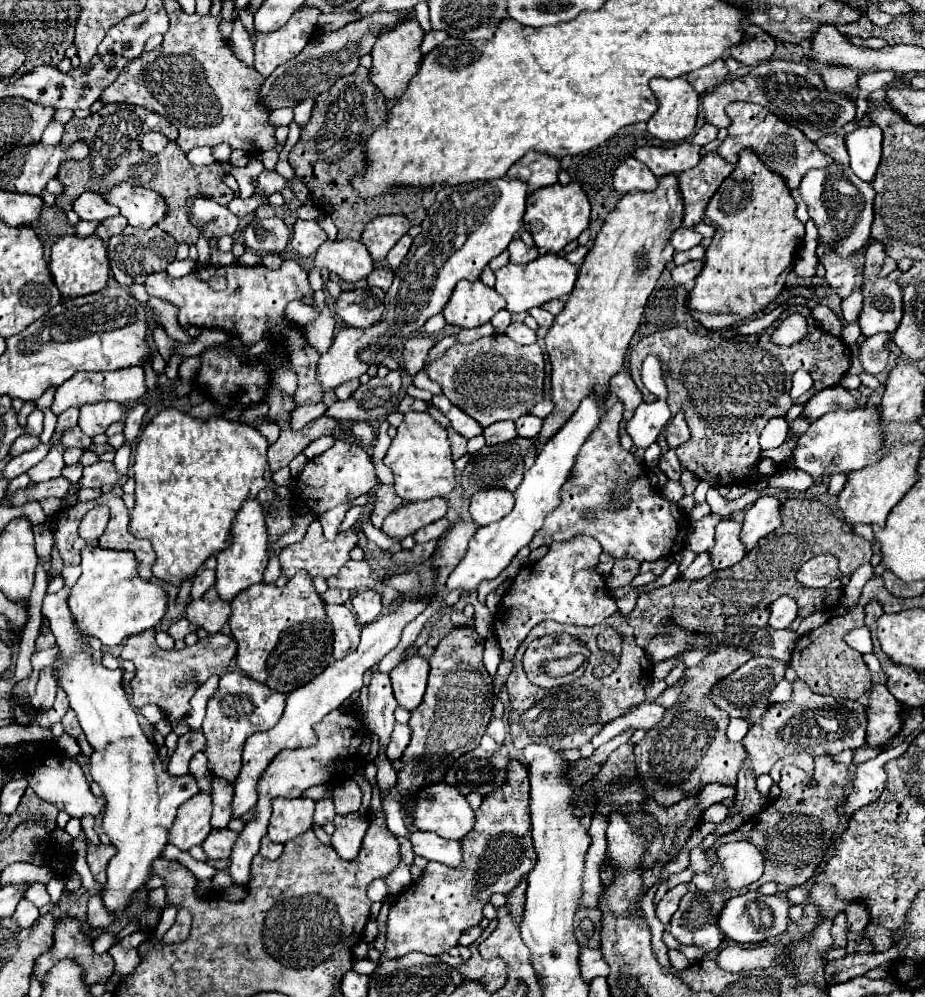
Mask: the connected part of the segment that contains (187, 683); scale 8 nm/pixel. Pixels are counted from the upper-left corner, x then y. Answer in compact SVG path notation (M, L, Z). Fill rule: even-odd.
M147 629L135 637L129 637L121 657L129 659L135 663L137 673L135 679L131 681L131 695L133 695L133 705L137 709L145 705L157 705L161 707L165 719L169 723L179 723L183 721L189 711L191 711L191 697L203 685L211 675L215 673L225 673L231 659L237 653L237 643L233 637L217 633L217 635L207 635L205 639L199 639L195 645L185 647L185 649L173 649L165 651L155 643L155 631Z

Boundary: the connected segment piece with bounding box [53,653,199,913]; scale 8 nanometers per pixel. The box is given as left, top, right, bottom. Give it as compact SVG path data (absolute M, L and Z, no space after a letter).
M77 653L69 663L59 659L53 667L59 669L59 685L65 689L69 705L77 713L79 725L93 747L91 777L99 783L107 799L103 829L117 853L107 865L107 883L99 895L103 907L115 913L125 909L133 895L151 879L151 865L169 843L167 837L179 805L199 793L199 785L191 773L173 777L161 765L155 745L141 731L137 715L127 701L127 693L121 687L123 669L111 671L97 665L91 661L89 653Z

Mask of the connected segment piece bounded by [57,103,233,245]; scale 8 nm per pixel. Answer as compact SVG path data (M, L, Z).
M115 103L115 105L103 105L101 111L77 119L73 117L65 125L65 133L61 139L61 145L73 145L75 141L83 141L89 147L89 155L85 159L67 159L59 165L59 175L57 179L63 183L65 191L59 195L57 205L65 211L71 209L73 199L77 199L85 191L93 193L103 193L105 189L127 181L131 185L139 185L151 191L157 191L161 197L167 201L167 217L159 221L159 227L167 231L169 235L175 237L177 243L185 245L195 245L199 239L197 227L189 223L187 217L187 199L191 197L207 197L215 199L219 205L227 205L233 199L233 191L221 183L221 177L225 175L219 165L207 165L207 167L197 167L189 163L185 153L177 147L175 141L169 141L169 145L159 153L159 155L149 155L141 151L139 147L139 137L143 137L147 131L159 131L167 137L177 137L175 125L171 125L165 117L147 111L143 107L135 105L125 105L125 103Z

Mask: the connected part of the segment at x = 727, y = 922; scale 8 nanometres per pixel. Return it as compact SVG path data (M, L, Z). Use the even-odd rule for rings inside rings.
M749 891L739 897L731 897L719 917L719 929L723 931L725 937L737 941L737 943L749 943L749 945L759 945L767 941L769 937L781 935L787 931L789 925L789 899L785 895L763 895L759 891Z

